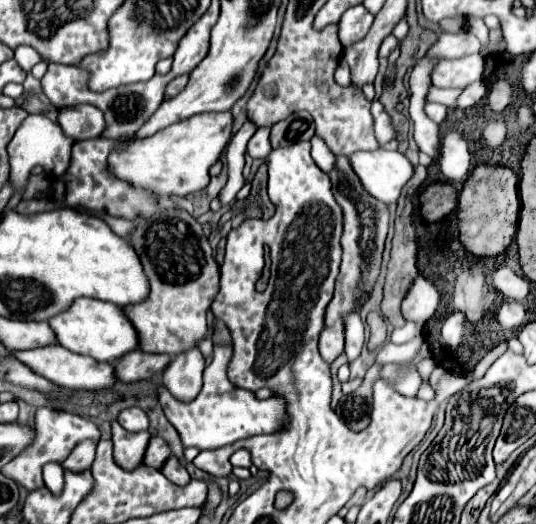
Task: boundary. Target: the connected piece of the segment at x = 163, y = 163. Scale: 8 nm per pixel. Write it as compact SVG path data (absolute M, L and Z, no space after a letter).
M231 112L195 114L183 122L167 126L153 136L131 140L125 148L113 150L107 170L119 180L143 188L155 196L187 196L209 184L209 168L219 160L231 138Z

